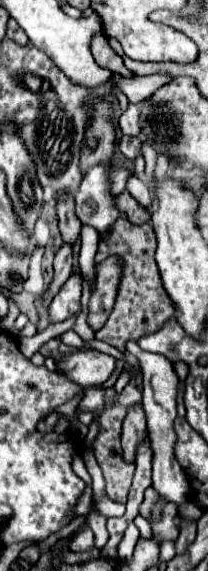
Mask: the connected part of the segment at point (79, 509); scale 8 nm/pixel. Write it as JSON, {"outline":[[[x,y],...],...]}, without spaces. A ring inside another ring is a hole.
{"outline":[[[88,484],[74,506],[74,516],[86,516],[90,512],[90,508],[92,508],[92,486]]]}

